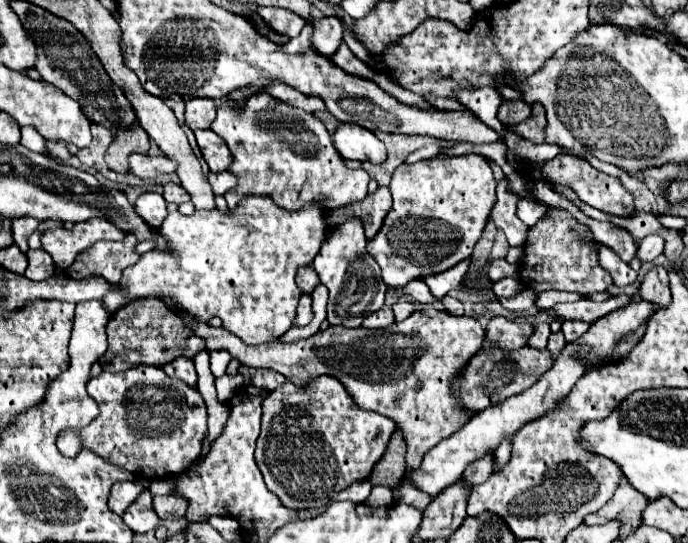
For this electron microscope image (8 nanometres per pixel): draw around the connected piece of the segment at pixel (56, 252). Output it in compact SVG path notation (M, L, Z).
M89 219L72 229L47 229L41 237L41 247L53 257L55 267L65 269L73 265L76 256L97 241L123 241L125 233L115 229L107 219Z

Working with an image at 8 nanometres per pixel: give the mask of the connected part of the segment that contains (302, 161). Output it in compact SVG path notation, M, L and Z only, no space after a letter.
M257 93L245 101L215 101L217 117L211 129L227 143L233 159L227 171L237 177L235 189L223 197L233 209L245 195L269 195L285 209L299 209L311 201L325 201L329 209L345 207L367 195L369 175L363 169L349 169L333 147L323 121L313 113L295 109L269 93Z

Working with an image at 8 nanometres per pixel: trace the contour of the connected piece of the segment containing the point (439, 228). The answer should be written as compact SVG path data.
M461 155L461 157L431 157L413 165L399 165L391 179L393 207L387 213L379 233L367 241L367 251L375 257L383 271L383 281L391 287L403 287L413 279L443 273L455 267L459 261L473 253L475 243L487 225L491 207L495 205L497 181L483 155Z

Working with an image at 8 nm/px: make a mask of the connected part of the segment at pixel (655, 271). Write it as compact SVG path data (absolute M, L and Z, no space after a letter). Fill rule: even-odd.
M663 265L651 267L641 283L639 289L639 297L647 299L651 303L659 303L659 309L667 307L667 303L671 301L671 293L669 293L669 277L667 277L667 269Z

